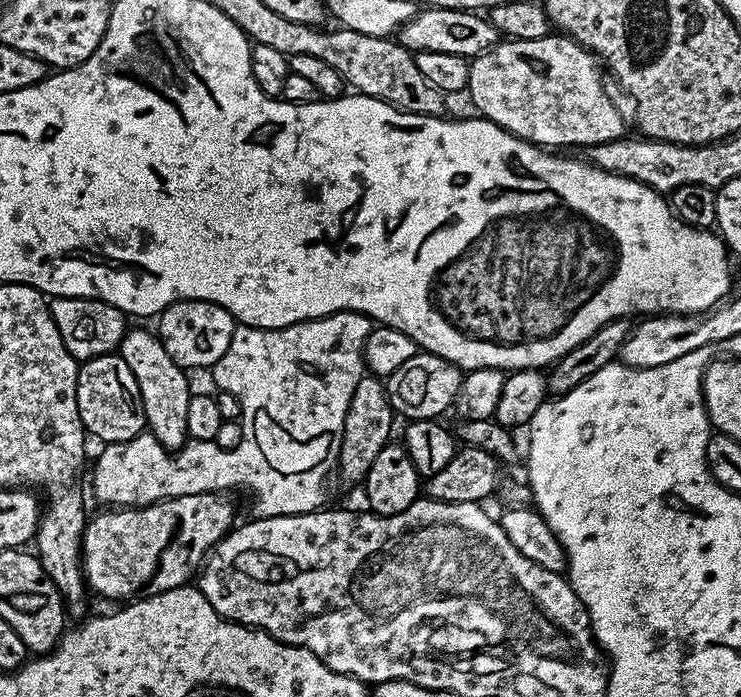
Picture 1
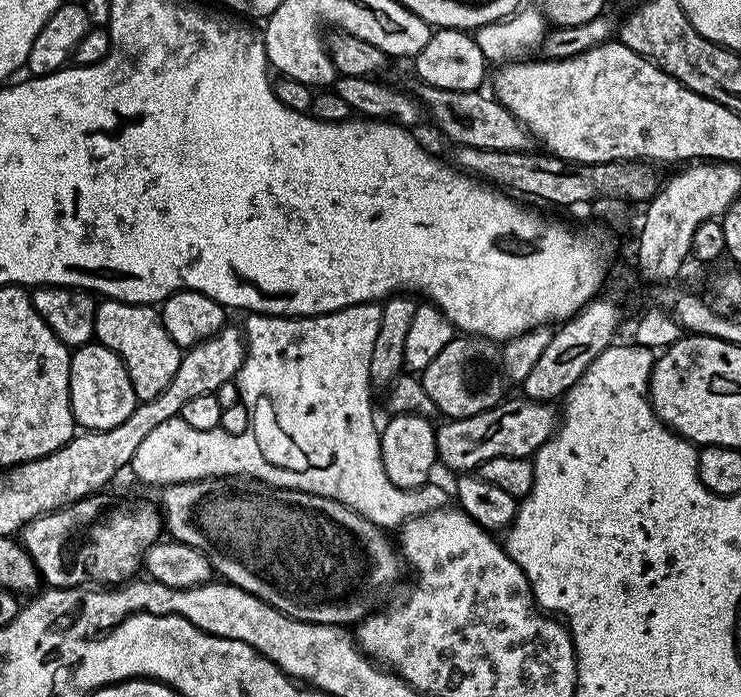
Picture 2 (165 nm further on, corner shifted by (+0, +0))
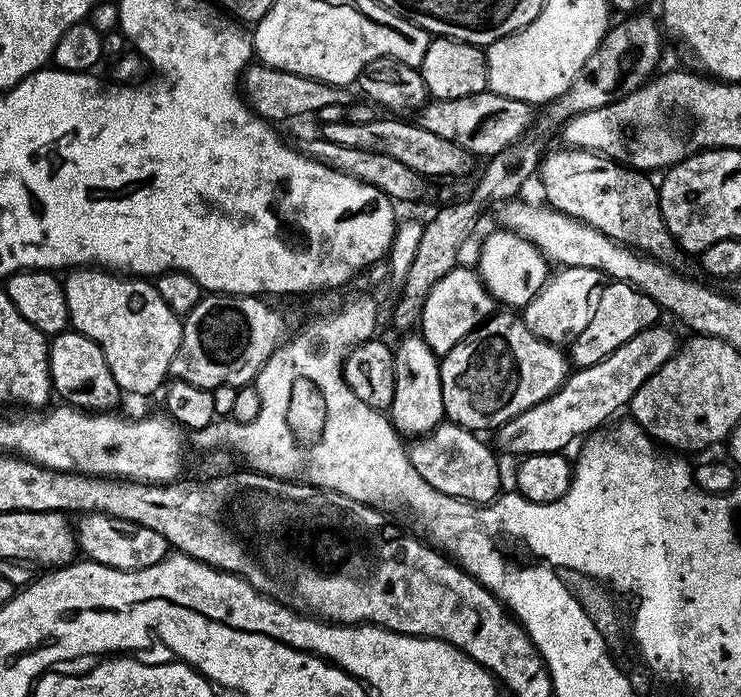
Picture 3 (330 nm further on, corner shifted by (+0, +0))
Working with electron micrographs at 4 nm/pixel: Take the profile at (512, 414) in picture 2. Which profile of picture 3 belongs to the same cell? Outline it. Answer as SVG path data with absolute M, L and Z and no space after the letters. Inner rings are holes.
M653 326L634 334L630 342L622 342L618 350L602 358L602 362L594 362L594 366L576 368L561 388L550 394L550 398L530 406L530 410L522 410L510 418L510 422L495 429L495 447L501 453L509 452L515 458L543 452L564 452L575 436L584 438L603 429L607 425L604 423L619 408L627 409L631 405L642 382L646 382L646 378L653 376L676 353L678 339L675 334L668 328L660 327Z

